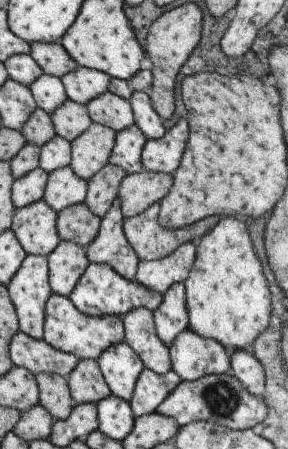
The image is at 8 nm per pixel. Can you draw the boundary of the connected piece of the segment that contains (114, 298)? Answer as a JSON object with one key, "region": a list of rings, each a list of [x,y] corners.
{"region":[[[106,263],[91,264],[79,278],[77,285],[69,295],[73,305],[88,316],[108,316],[116,315],[123,317],[132,309],[138,307],[147,308],[153,311],[162,302],[162,293],[153,291],[141,285],[136,279],[128,280],[119,275],[110,265]]]}

